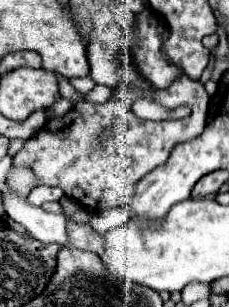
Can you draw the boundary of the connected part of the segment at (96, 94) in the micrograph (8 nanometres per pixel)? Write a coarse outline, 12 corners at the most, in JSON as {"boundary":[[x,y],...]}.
{"boundary":[[96,85],[86,99],[104,103],[112,95],[110,87]]}

